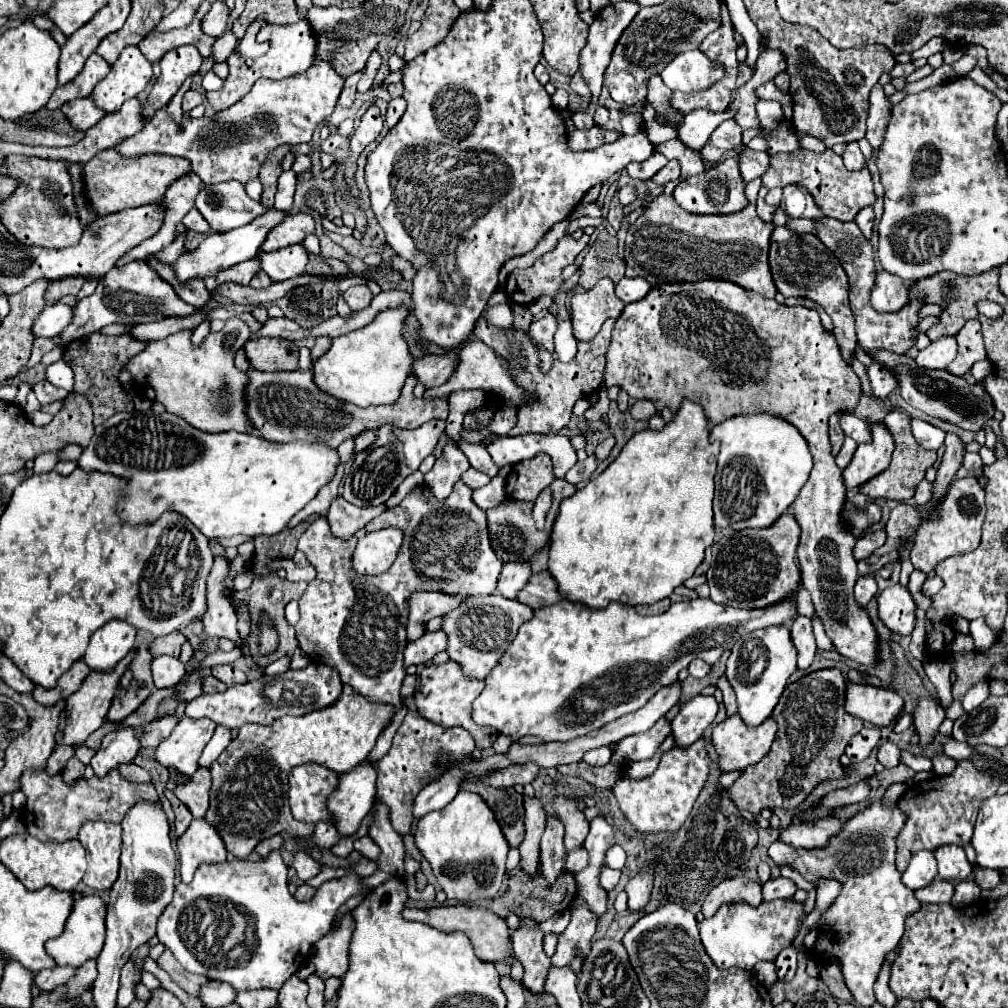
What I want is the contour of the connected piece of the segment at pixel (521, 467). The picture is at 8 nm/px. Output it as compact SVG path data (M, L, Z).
M540 452L530 460L518 462L506 478L506 492L514 500L534 502L536 496L552 484L552 460L548 454Z

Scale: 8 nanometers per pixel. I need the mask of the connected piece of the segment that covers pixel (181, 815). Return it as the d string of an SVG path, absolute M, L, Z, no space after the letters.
M166 790L166 798L172 802L172 808L174 808L174 814L176 814L176 820L174 820L174 826L176 826L176 836L184 834L184 830L190 826L192 822L192 814L190 810L186 808L186 804L182 804L176 794L172 790Z

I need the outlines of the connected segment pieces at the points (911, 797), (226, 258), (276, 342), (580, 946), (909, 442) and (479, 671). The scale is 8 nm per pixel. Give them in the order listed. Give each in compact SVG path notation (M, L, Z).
M960 760L958 768L950 776L934 776L924 782L912 784L898 800L900 810L906 814L906 822L896 838L896 866L900 872L906 870L910 858L920 850L936 850L944 844L966 846L974 834L974 822L980 804L994 796L1000 786L998 774L978 770L970 760Z
M272 208L272 210L268 210L266 214L254 218L252 222L248 222L246 226L240 226L240 228L230 230L230 232L224 232L224 234L208 234L208 236L200 242L200 246L198 246L194 252L184 254L182 258L178 258L178 260L174 262L174 270L176 270L178 280L180 280L180 282L186 282L186 280L196 278L196 276L200 276L200 278L216 276L218 272L230 268L230 266L234 266L234 264L240 264L240 262L244 262L244 260L254 258L256 252L260 252L260 246L264 244L268 232L270 232L276 224L280 224L286 216L290 216L290 212Z
M250 338L244 344L246 356L254 370L292 372L298 370L298 346L282 338Z
M586 902L570 910L570 924L558 938L558 948L552 956L552 966L572 966L574 972L580 972L580 964L584 956L588 956L588 948L592 944L592 936L596 932L596 914L590 910Z
M892 408L892 410L886 414L884 424L886 424L888 430L892 432L894 442L896 442L896 448L894 448L894 454L892 454L890 468L860 486L860 492L866 494L868 498L878 498L878 496L882 496L882 498L902 498L902 500L912 498L916 484L918 484L918 482L924 478L924 474L926 474L926 468L936 462L936 452L924 450L924 448L920 448L920 446L916 444L916 440L914 440L914 436L912 436L912 430L910 430L910 420L912 420L912 418L910 418L904 410L900 410L900 408Z
M500 594L478 596L476 600L464 600L458 608L454 608L444 616L442 630L448 636L446 652L450 654L450 660L458 660L458 664L462 664L468 676L476 676L482 680L496 668L496 664L512 644L520 624L530 620L532 614L534 610L528 604L522 604L518 600L508 600Z

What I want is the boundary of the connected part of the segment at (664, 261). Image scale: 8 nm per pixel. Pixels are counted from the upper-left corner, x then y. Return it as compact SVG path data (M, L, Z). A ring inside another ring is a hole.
M658 196L628 230L633 231L626 236L624 250L628 278L642 276L652 286L660 282L732 280L768 298L778 294L768 264L774 224L762 222L754 204L748 204L744 212L736 212L734 216L696 216L684 212L672 196Z

